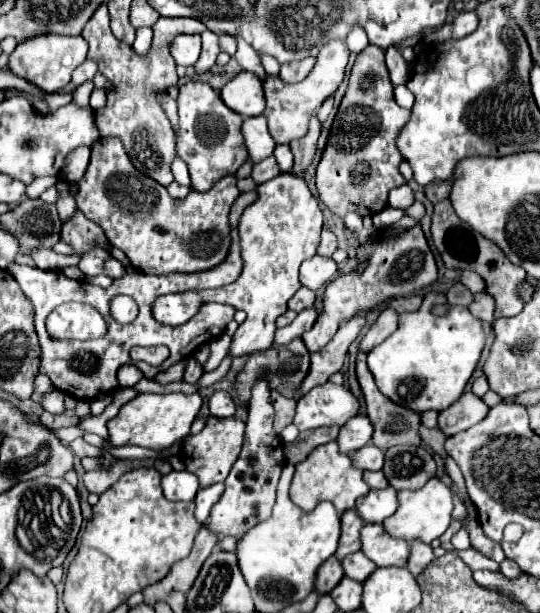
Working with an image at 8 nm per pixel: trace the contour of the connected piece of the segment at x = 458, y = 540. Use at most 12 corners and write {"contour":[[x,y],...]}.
{"contour":[[463,522],[461,530],[453,536],[455,550],[469,548],[469,532]]}

